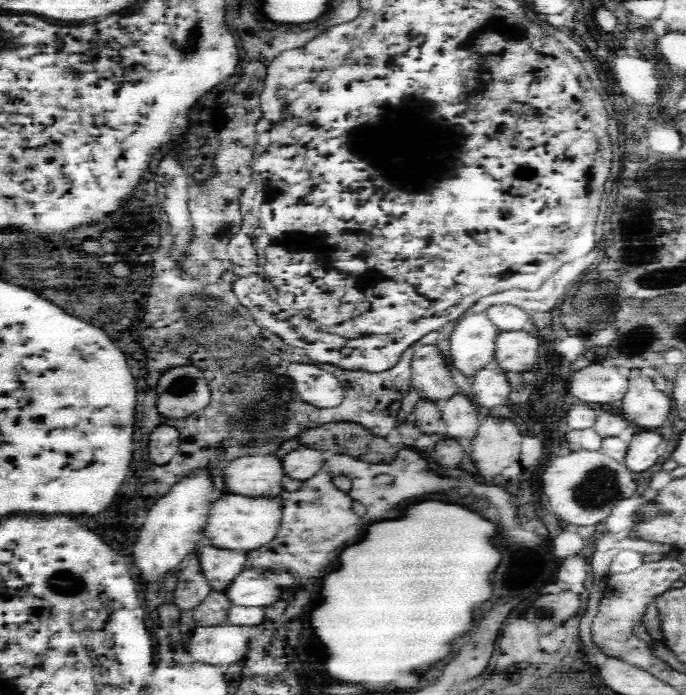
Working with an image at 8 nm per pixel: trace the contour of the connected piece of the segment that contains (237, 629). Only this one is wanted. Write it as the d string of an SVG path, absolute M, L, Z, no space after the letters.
M204 626L196 628L188 652L194 656L194 662L216 664L234 664L242 660L248 652L248 638L242 632L242 626Z

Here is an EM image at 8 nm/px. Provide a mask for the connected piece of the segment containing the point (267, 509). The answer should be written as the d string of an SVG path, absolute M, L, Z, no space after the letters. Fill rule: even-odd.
M222 496L220 500L214 502L210 510L208 524L204 528L204 542L206 538L212 542L216 548L226 548L226 550L256 550L264 544L268 544L280 526L282 520L282 510L278 510L278 504L282 502L264 502L264 500L252 500L244 496Z

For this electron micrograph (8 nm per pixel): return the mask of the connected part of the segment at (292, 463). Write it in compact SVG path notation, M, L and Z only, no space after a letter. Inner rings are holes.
M298 448L284 456L282 468L286 476L294 480L310 480L322 466L324 466L324 454L314 448Z

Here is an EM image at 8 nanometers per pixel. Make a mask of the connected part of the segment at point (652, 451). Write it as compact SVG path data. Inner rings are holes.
M642 432L642 434L636 434L630 442L630 448L628 448L628 456L626 456L626 466L632 470L632 472L644 472L648 470L650 466L654 466L658 462L658 446L660 446L660 434L656 432Z

